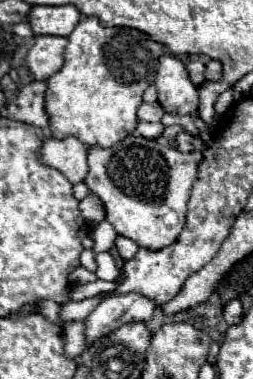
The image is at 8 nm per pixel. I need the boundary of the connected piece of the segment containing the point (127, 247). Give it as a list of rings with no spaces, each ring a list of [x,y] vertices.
[[[118,236],[114,240],[114,244],[116,244],[116,248],[124,260],[130,260],[130,256],[134,256],[134,252],[138,252],[138,246],[132,240],[126,240],[124,236]]]

